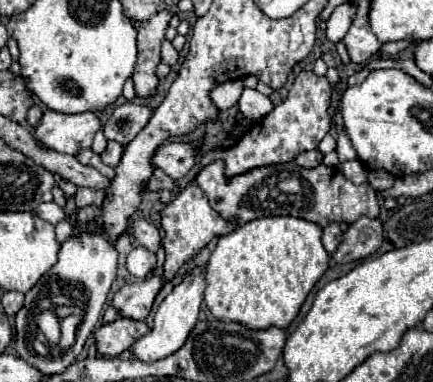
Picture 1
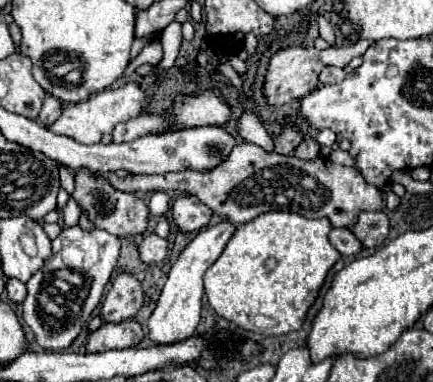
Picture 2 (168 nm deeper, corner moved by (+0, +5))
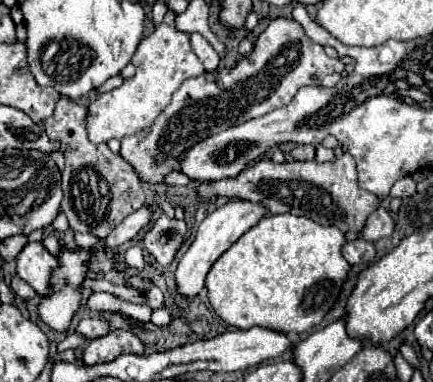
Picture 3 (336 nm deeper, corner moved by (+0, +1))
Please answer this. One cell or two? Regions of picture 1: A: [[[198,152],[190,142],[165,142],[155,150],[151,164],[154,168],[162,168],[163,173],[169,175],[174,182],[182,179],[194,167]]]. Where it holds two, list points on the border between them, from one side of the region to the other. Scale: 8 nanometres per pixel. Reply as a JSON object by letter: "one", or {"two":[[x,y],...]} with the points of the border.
{"A":"one"}

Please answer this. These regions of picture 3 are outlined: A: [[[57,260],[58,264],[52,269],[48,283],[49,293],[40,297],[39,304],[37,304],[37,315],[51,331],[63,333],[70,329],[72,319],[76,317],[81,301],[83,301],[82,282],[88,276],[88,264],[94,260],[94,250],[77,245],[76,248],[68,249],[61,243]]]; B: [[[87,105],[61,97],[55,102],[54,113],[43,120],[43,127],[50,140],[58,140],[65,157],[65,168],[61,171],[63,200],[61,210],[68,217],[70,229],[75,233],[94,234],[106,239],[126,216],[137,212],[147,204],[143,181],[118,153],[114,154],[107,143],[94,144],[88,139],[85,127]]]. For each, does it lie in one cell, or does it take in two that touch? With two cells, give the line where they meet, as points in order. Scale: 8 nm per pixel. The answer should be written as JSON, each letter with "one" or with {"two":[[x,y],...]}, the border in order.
{"A":"one","B":"one"}

